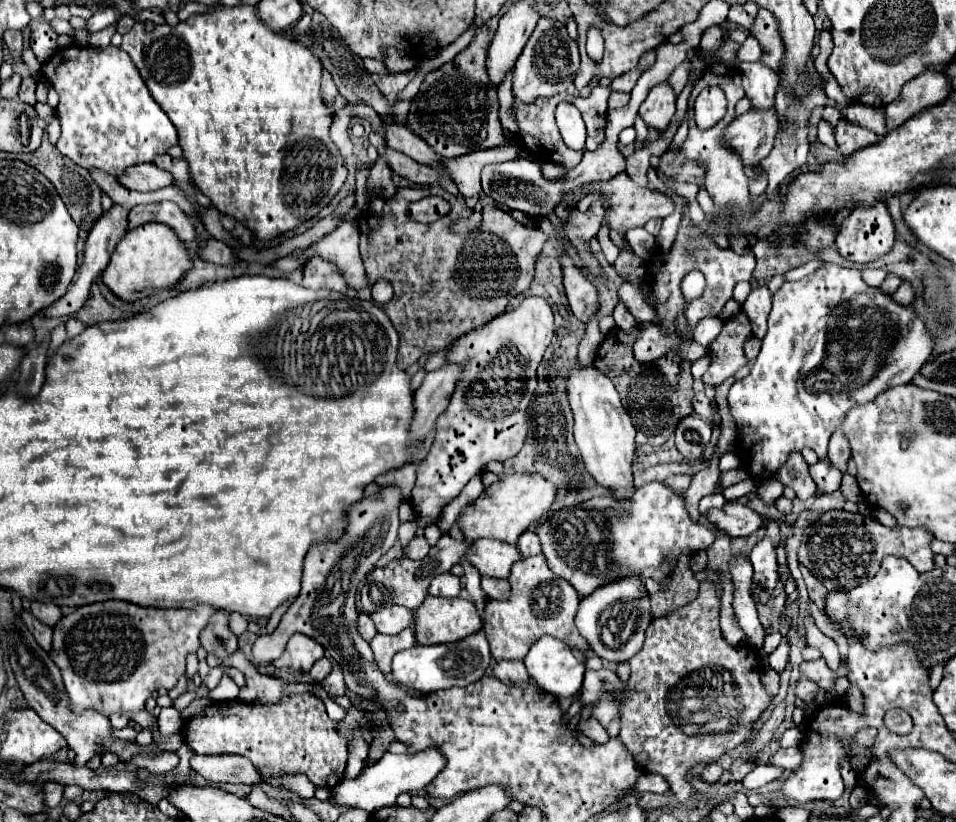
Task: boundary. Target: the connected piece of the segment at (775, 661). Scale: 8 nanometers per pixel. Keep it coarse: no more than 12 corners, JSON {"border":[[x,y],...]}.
{"border":[[783,636],[769,664],[777,674],[785,670],[791,642]]}

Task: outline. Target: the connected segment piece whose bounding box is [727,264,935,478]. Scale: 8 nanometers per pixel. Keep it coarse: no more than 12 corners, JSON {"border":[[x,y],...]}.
{"border":[[825,264],[773,294],[727,396],[743,466],[825,460],[839,418],[909,384],[935,336]]}

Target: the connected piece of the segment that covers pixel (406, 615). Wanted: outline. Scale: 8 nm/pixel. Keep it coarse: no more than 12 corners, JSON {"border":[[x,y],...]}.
{"border":[[403,606],[379,608],[371,618],[381,634],[399,634],[415,620]]}

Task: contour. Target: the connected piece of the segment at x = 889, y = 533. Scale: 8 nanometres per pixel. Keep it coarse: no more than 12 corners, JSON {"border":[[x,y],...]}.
{"border":[[825,512],[799,562],[831,592],[871,580],[885,556],[935,568],[927,528]]}

